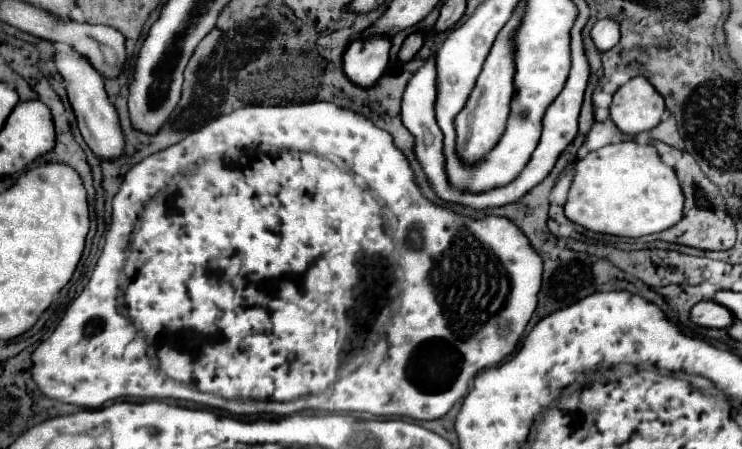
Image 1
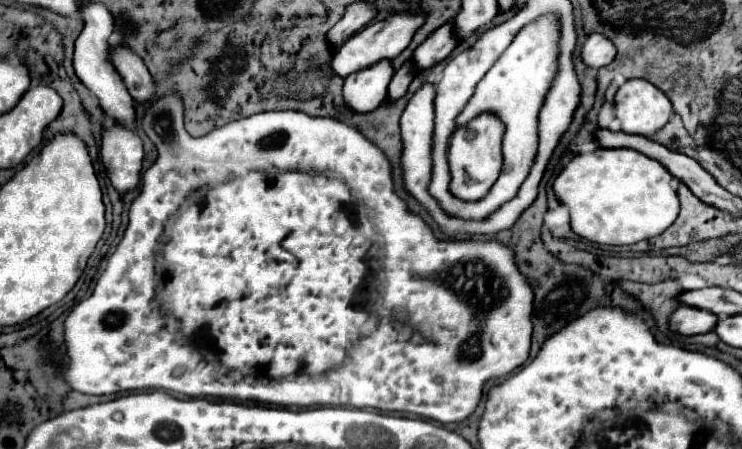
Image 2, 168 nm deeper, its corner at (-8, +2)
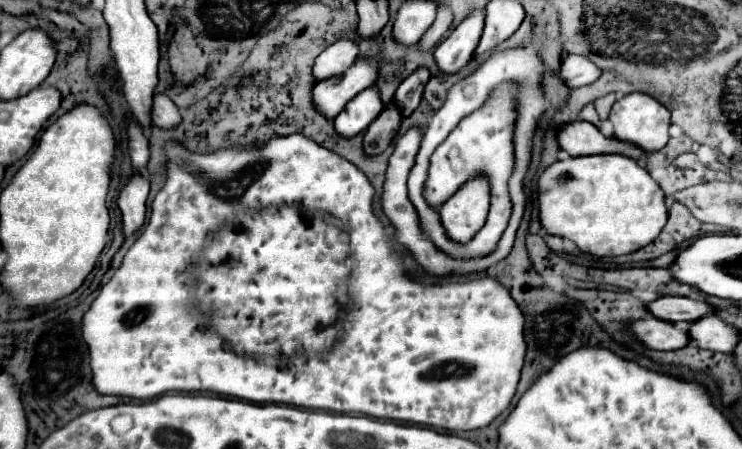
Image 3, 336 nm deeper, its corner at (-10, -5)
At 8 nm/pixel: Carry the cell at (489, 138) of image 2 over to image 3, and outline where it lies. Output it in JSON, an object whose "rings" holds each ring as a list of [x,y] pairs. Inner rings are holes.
{"rings":[[[475,177],[471,185],[465,185],[439,209],[439,217],[445,229],[445,235],[455,243],[467,243],[475,237],[475,233],[485,225],[489,211],[487,197],[487,179]]]}

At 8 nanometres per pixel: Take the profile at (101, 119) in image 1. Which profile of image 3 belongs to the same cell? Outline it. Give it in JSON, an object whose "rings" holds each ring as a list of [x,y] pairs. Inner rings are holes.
{"rings":[[[135,173],[129,183],[123,187],[117,205],[121,209],[123,215],[123,235],[131,237],[133,233],[137,233],[143,223],[145,223],[145,201],[149,195],[149,179],[143,175],[139,177],[139,173]]]}

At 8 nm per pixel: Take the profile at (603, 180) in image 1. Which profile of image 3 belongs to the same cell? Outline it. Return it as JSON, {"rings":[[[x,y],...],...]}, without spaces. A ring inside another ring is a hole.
{"rings":[[[625,155],[569,157],[549,165],[537,181],[541,229],[571,239],[583,253],[617,257],[651,243],[667,223],[665,195],[651,175]]]}

